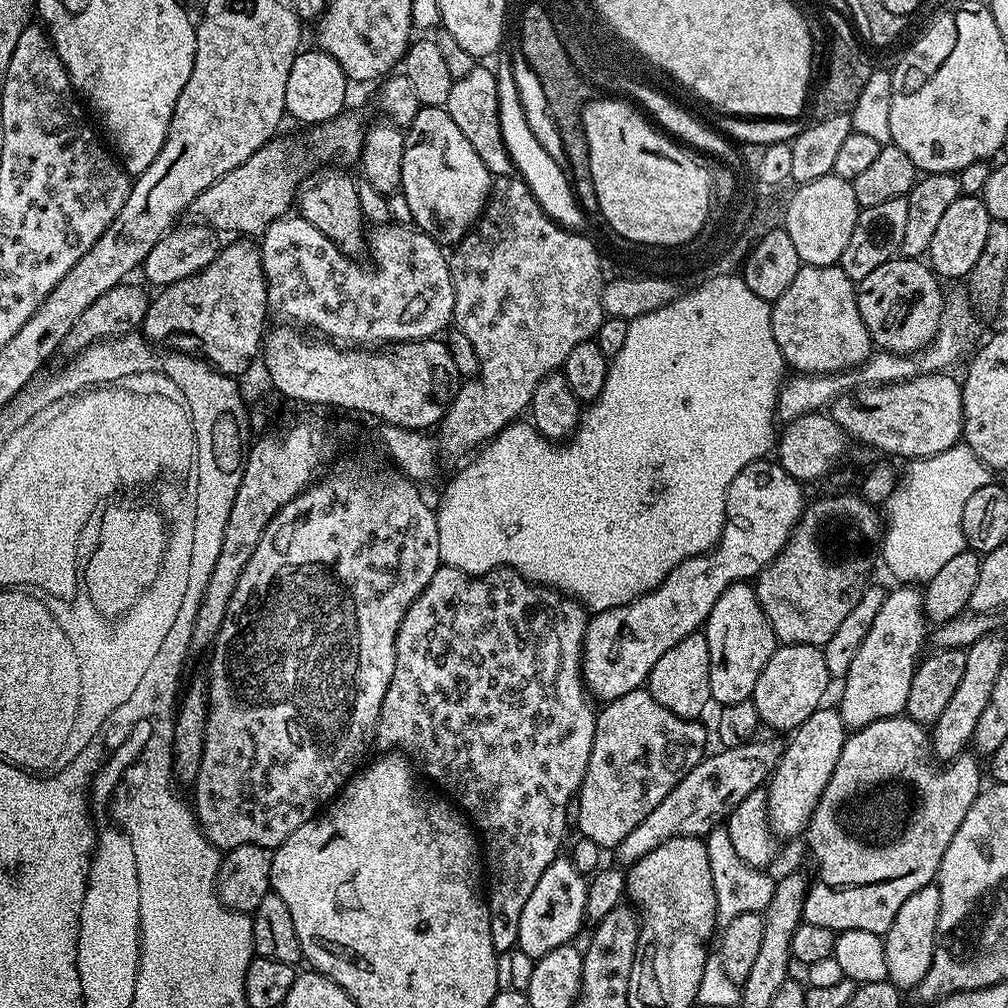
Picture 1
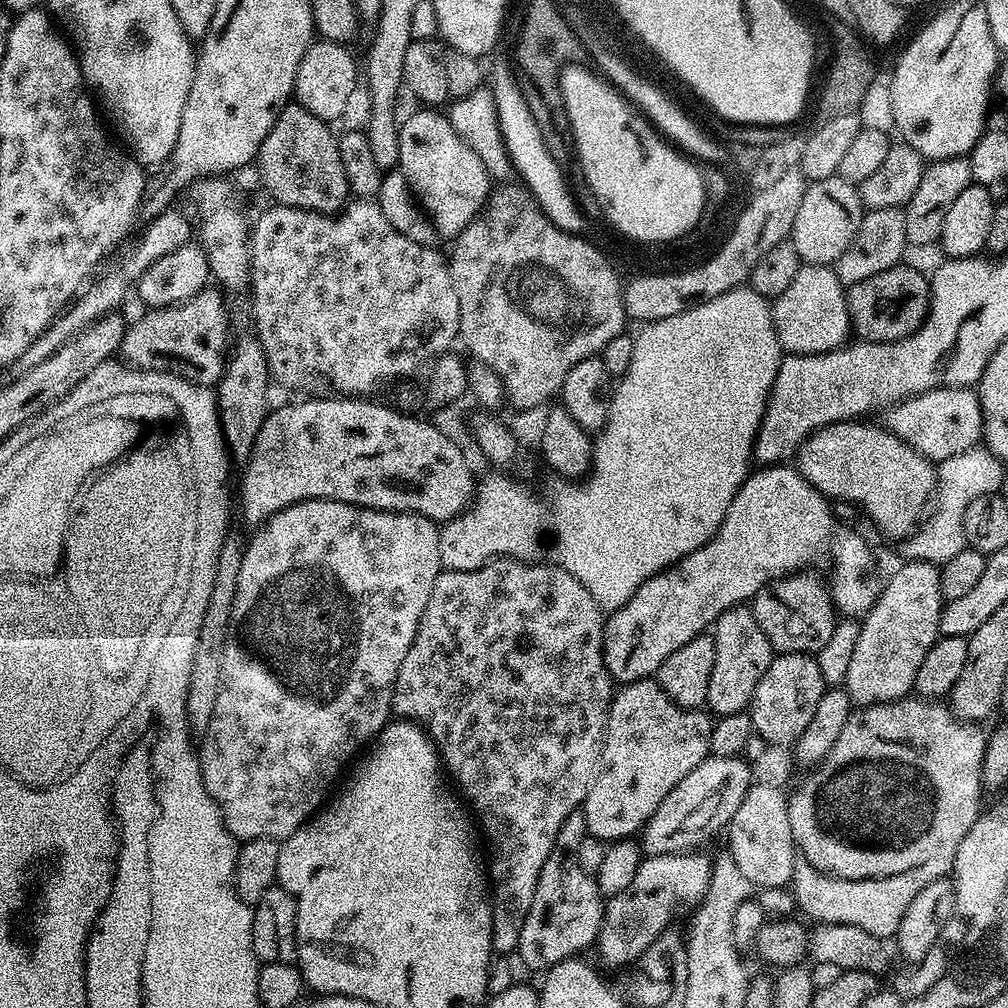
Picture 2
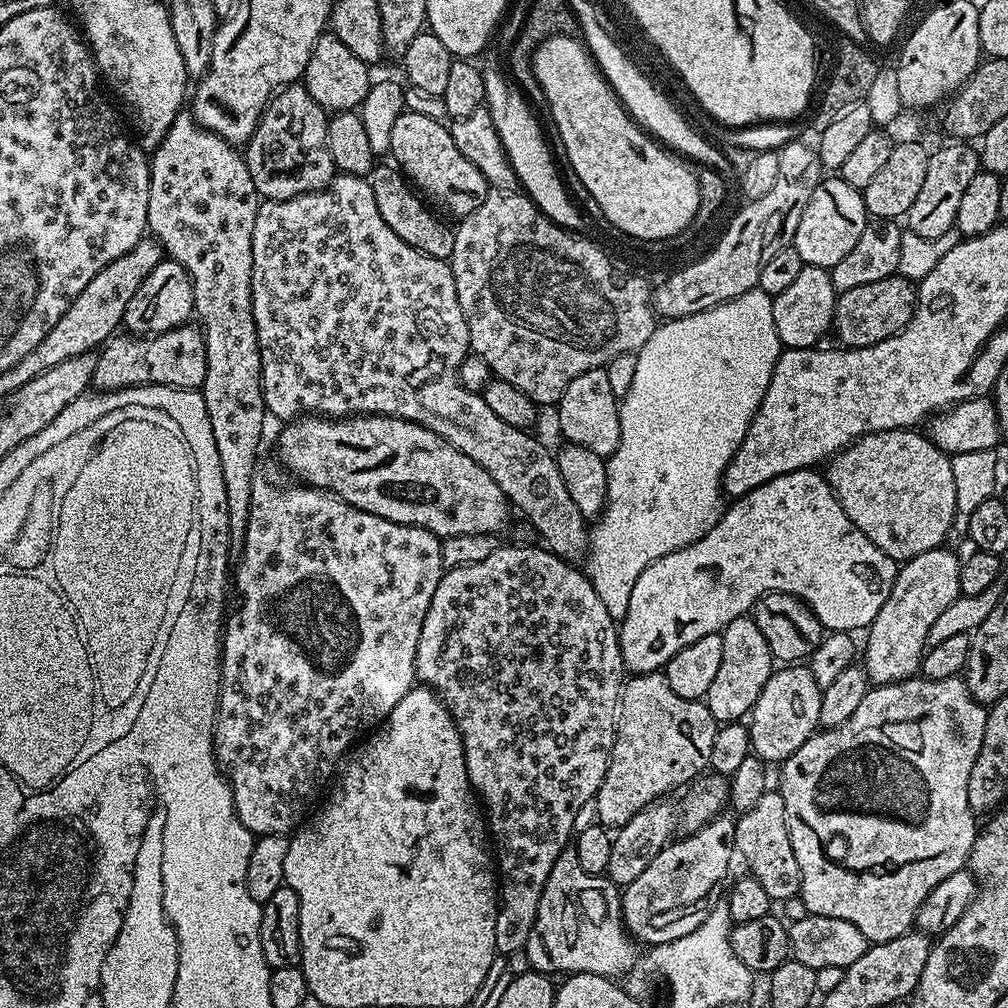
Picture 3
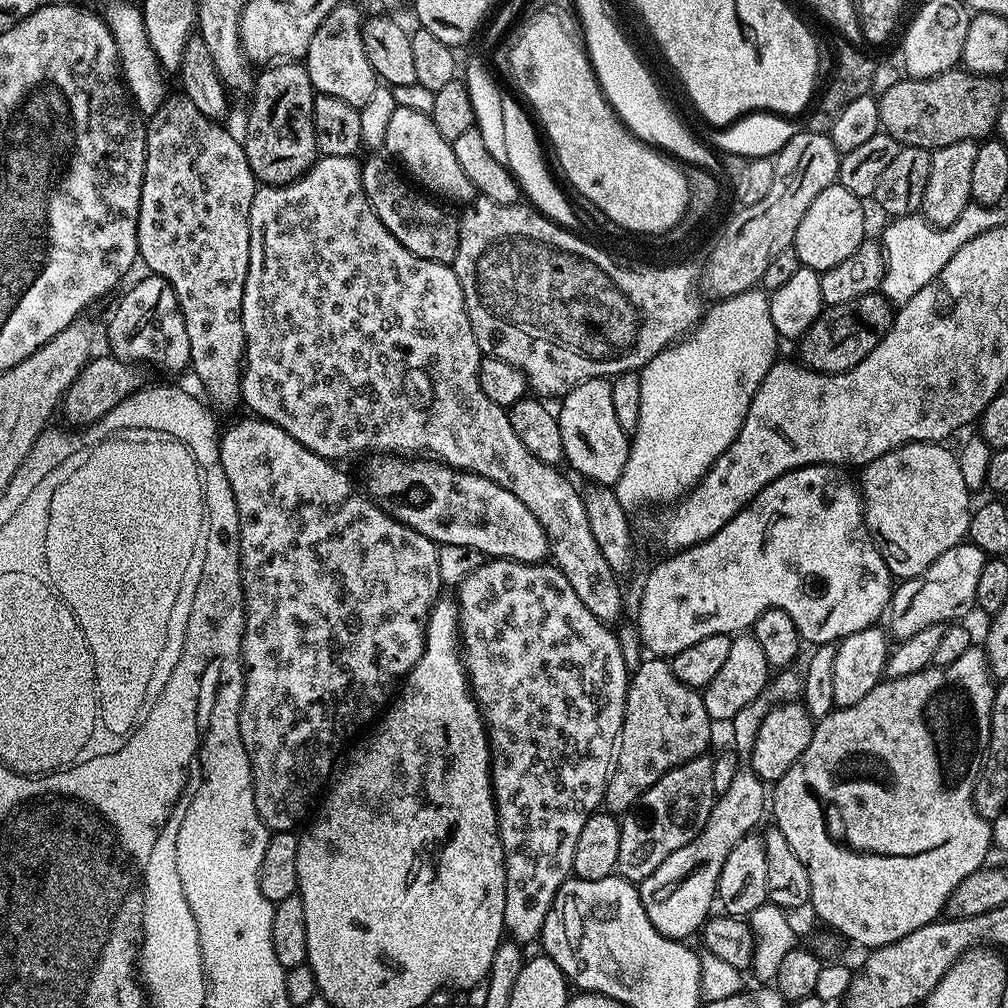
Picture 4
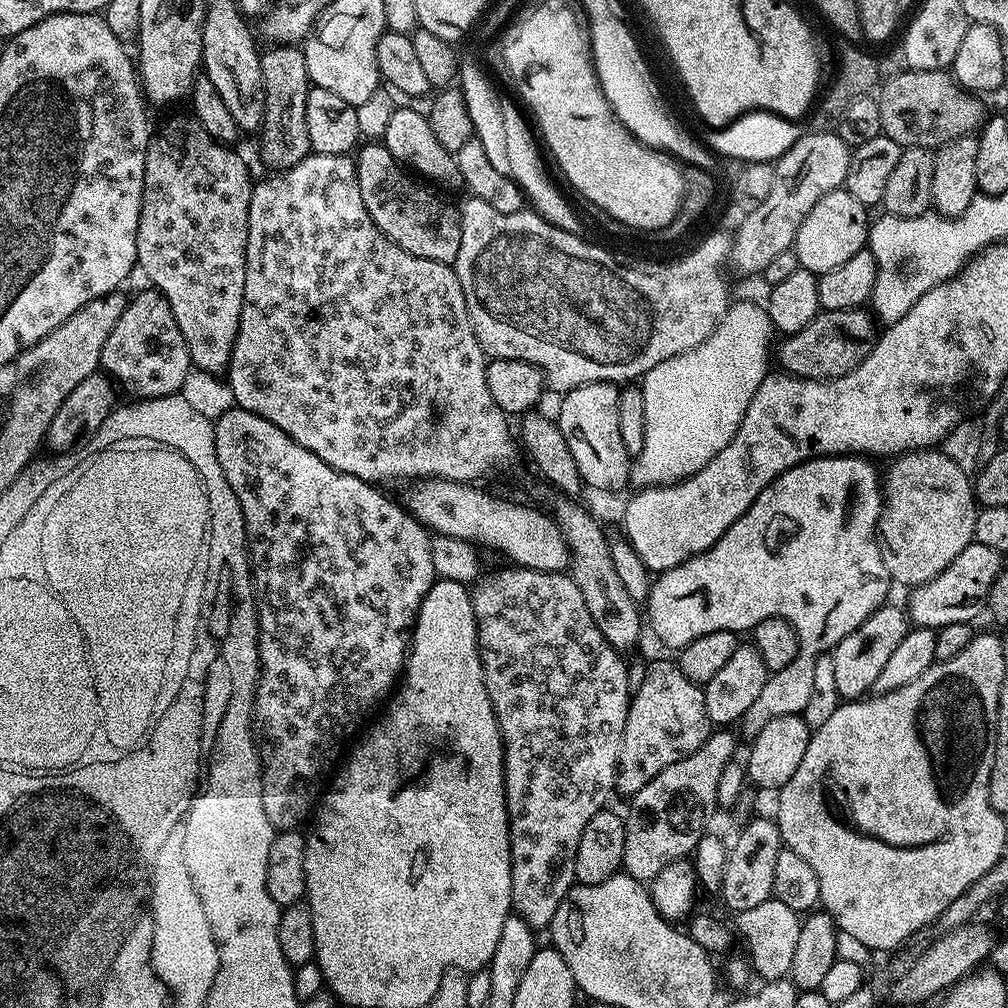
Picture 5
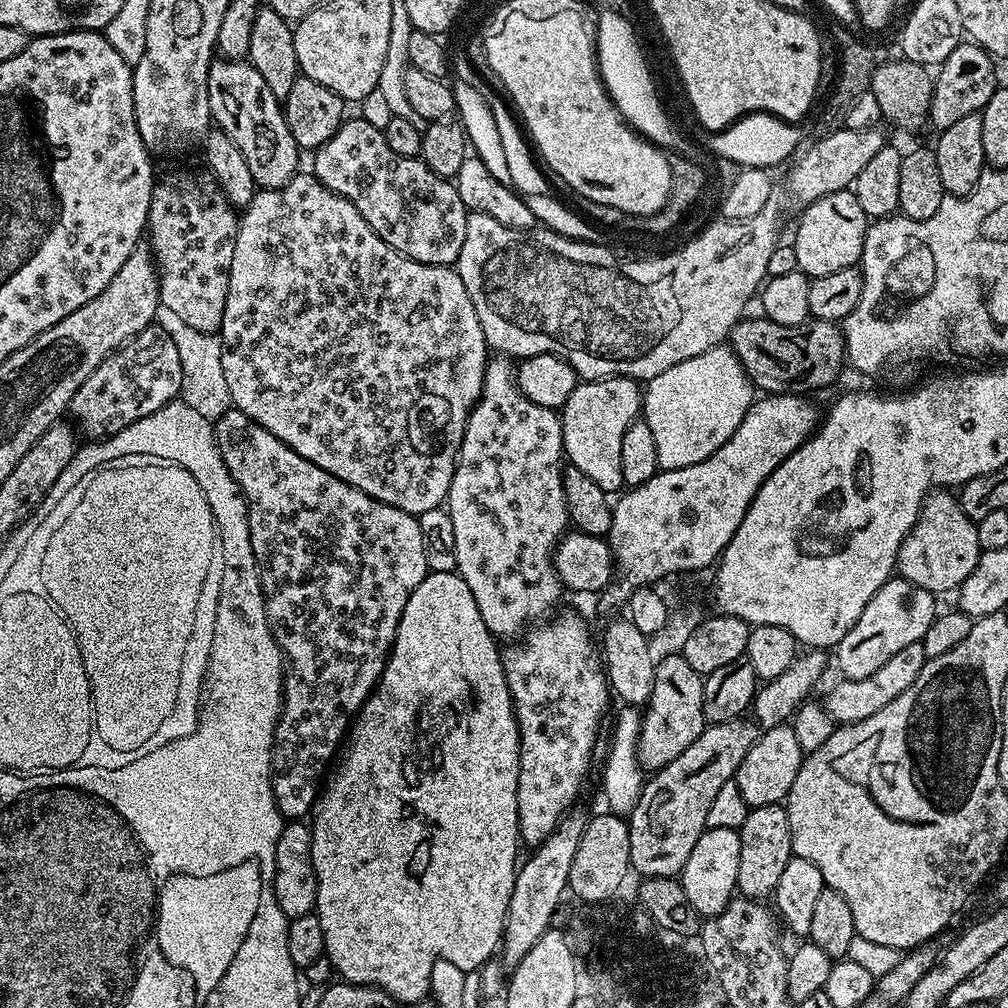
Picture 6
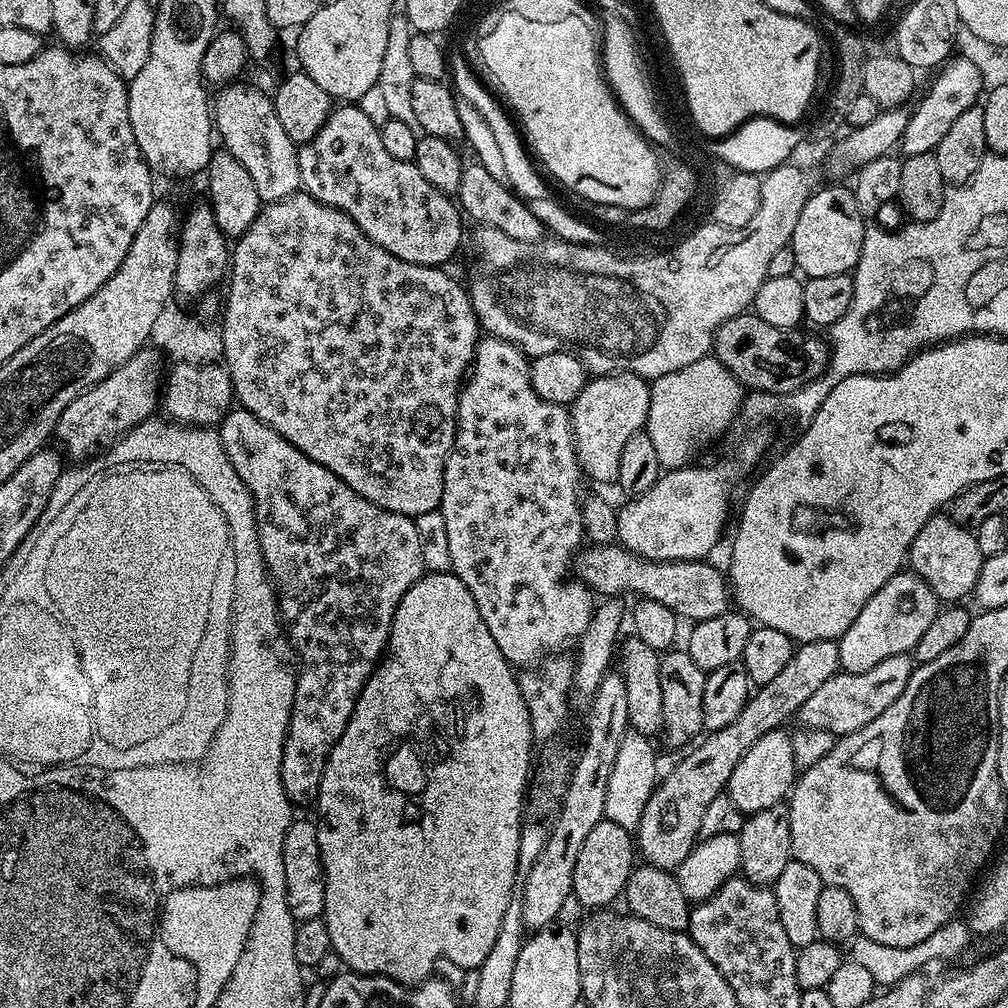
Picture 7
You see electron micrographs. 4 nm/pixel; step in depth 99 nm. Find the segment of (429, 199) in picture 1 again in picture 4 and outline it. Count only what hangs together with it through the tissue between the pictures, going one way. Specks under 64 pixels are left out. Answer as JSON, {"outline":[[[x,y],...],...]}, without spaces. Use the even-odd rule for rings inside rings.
{"outline":[[[396,108],[386,129],[383,151],[393,161],[398,162],[399,167],[425,193],[431,194],[441,201],[453,200],[454,203],[460,204],[459,206],[467,206],[478,195],[474,182],[470,182],[470,178],[466,178],[466,170],[462,170],[458,158],[454,158],[451,140],[442,138],[442,134],[438,134],[438,126],[434,126],[429,113]]]}

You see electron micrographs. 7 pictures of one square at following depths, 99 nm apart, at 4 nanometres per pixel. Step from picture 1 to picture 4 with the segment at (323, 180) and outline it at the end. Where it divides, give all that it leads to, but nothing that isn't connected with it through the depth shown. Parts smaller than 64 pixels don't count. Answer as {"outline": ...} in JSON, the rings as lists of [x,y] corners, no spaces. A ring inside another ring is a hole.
{"outline":[[[276,62],[265,67],[256,80],[248,125],[242,143],[250,162],[250,170],[264,186],[290,184],[300,179],[318,159],[314,130],[314,102],[316,96],[308,69],[300,62]]]}

